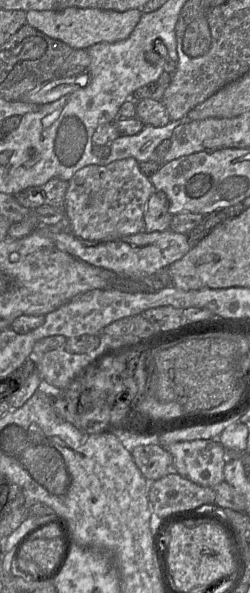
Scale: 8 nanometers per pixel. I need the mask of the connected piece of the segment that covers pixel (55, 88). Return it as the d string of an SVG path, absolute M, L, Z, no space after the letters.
M87 72L71 77L52 79L38 89L29 92L23 99L36 105L45 105L87 86L89 82L90 76Z

